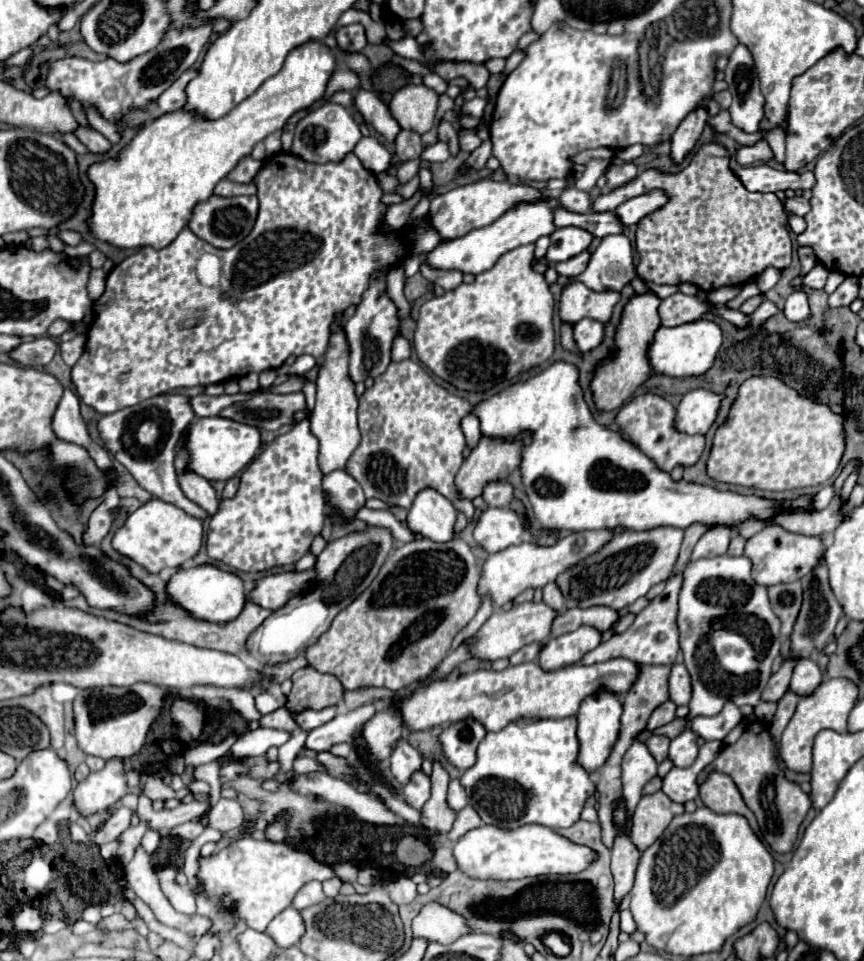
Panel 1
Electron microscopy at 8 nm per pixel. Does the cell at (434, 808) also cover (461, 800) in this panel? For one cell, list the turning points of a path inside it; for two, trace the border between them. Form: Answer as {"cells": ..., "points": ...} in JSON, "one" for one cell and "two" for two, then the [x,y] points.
{"cells":"two","points":[[450,780],[448,785],[447,804],[449,804],[449,806],[453,808],[454,811],[457,811]]}

